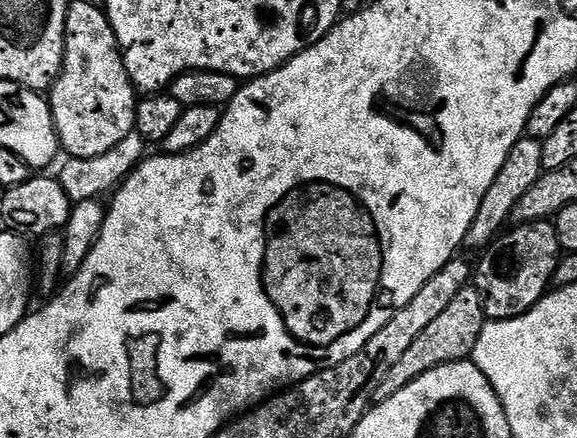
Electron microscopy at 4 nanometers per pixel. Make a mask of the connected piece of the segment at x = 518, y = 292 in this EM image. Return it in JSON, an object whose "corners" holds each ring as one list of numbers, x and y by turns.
{"corners":[[550,220,511,228,487,246,479,266,473,269,474,288,483,296,483,306,493,321,508,321,528,313,548,292,561,256,557,231]]}

